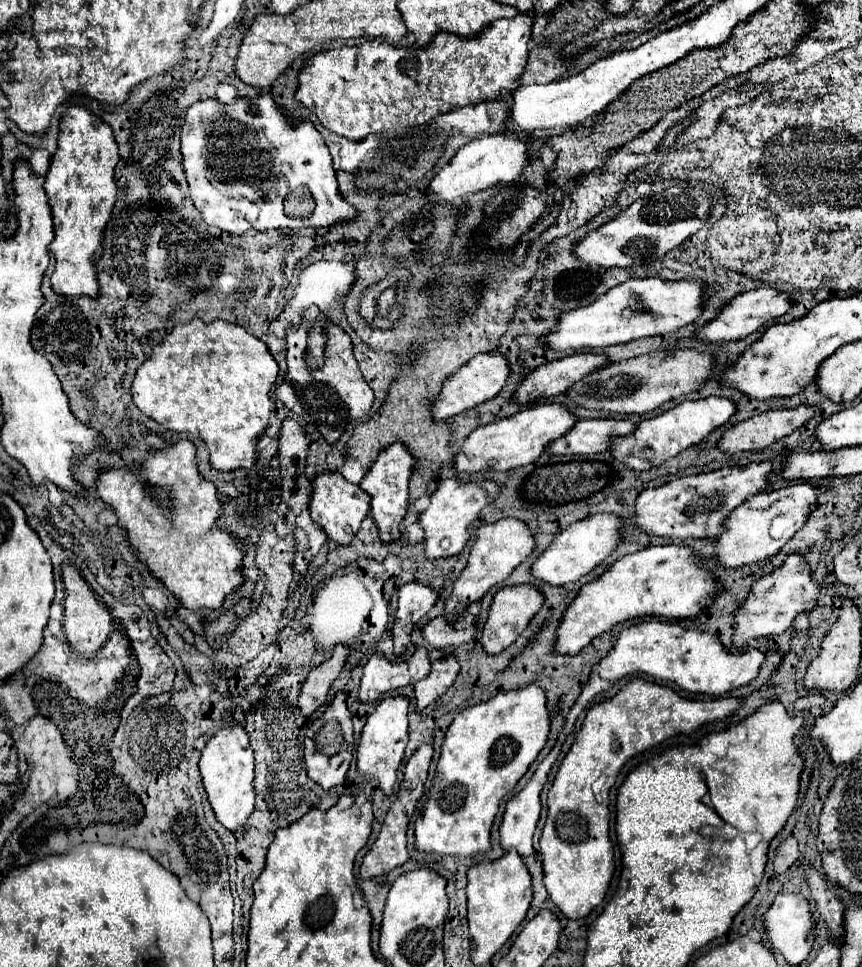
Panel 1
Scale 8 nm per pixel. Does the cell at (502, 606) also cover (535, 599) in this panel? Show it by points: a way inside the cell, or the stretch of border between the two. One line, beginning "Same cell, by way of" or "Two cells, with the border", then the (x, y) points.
Same cell, by way of (519, 612)

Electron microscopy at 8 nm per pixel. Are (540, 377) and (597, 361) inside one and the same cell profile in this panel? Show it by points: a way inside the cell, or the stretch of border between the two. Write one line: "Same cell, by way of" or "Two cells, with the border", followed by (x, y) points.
Same cell, by way of (568, 366)

